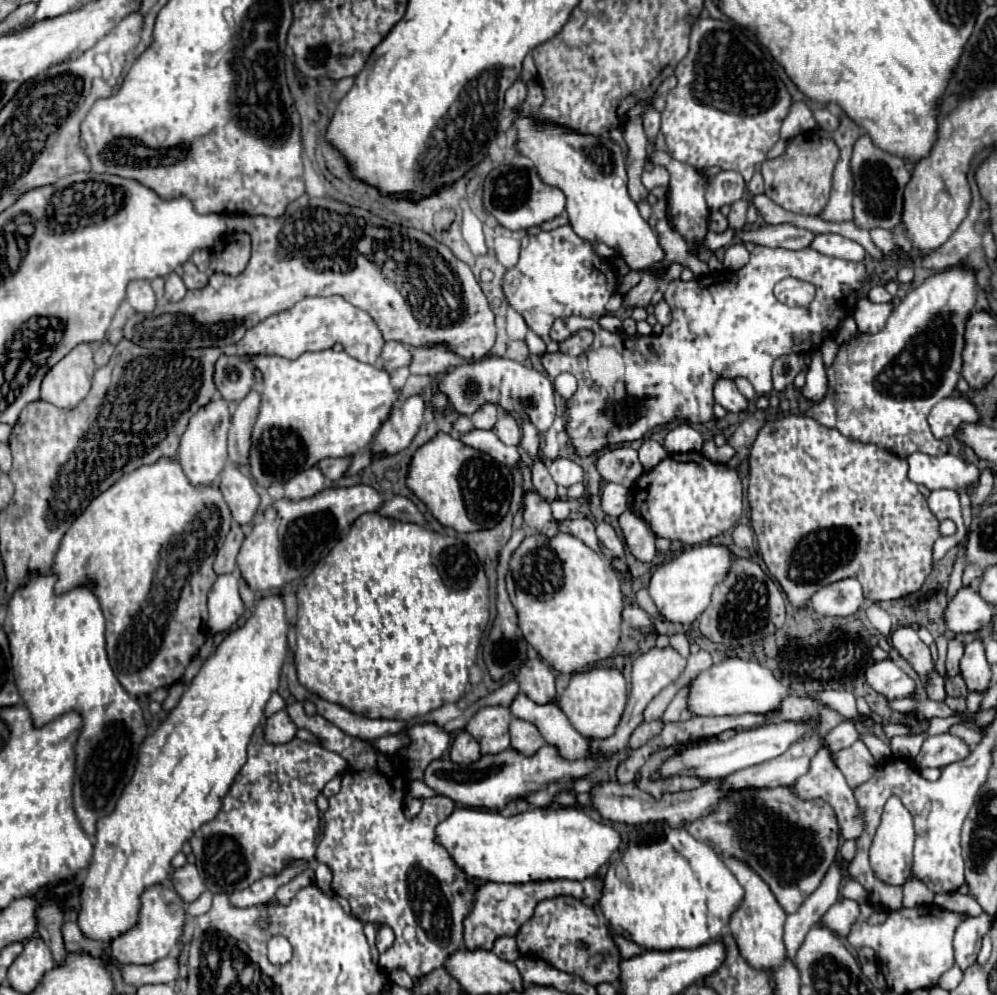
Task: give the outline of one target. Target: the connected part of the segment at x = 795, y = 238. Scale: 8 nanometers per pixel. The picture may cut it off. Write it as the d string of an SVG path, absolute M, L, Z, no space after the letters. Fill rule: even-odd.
M764 225L756 231L740 231L742 241L750 241L766 247L784 247L784 249L806 249L814 241L816 233L800 229L796 225Z

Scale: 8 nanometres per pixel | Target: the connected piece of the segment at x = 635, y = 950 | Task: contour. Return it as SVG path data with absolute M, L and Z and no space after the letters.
M612 935L612 939L614 939L614 943L616 943L616 947L618 947L620 955L622 955L622 959L630 959L630 957L636 957L636 955L642 953L640 945L624 939L622 935Z

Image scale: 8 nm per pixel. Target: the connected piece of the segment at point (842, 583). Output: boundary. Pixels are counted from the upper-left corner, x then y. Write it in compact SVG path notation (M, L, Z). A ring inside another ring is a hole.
M840 579L824 585L810 597L810 607L820 615L850 617L864 605L864 595L858 579Z

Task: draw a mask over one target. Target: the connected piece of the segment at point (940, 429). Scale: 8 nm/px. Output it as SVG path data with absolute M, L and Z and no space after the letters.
M954 395L934 405L932 413L928 415L928 423L934 437L944 439L956 435L962 423L980 423L980 413L966 395Z

